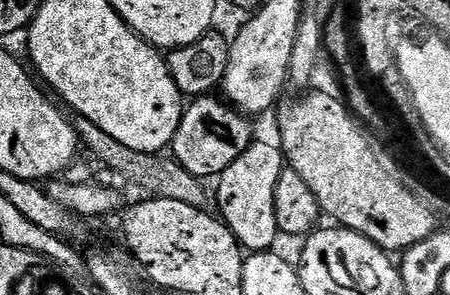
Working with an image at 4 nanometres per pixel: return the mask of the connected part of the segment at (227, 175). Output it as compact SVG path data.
M252 142L251 147L245 149L245 153L241 153L241 157L237 157L237 161L233 161L233 165L229 165L229 169L225 169L217 179L218 214L234 233L240 247L251 253L272 250L276 246L275 238L280 238L281 235L277 225L275 194L285 160L282 150L274 142L271 143Z

